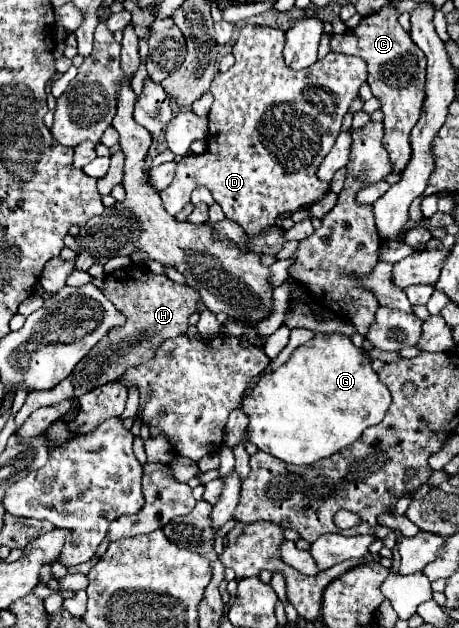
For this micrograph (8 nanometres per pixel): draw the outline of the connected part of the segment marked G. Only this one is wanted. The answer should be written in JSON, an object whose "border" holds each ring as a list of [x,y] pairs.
{"border":[[[316,333],[314,339],[296,347],[282,367],[272,375],[264,375],[258,385],[244,395],[242,409],[250,419],[250,443],[286,463],[308,465],[346,449],[360,439],[366,427],[378,425],[390,407],[390,399],[388,387],[378,381],[378,373],[372,369],[372,359],[364,349],[356,347],[352,339],[342,333]]]}

